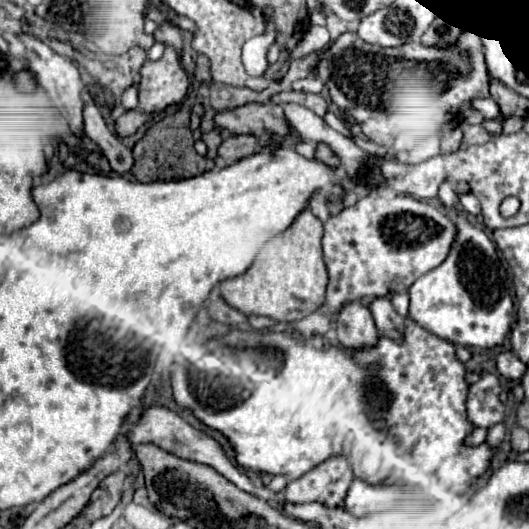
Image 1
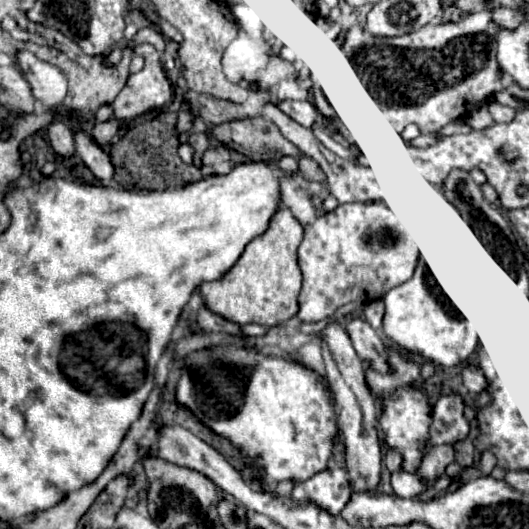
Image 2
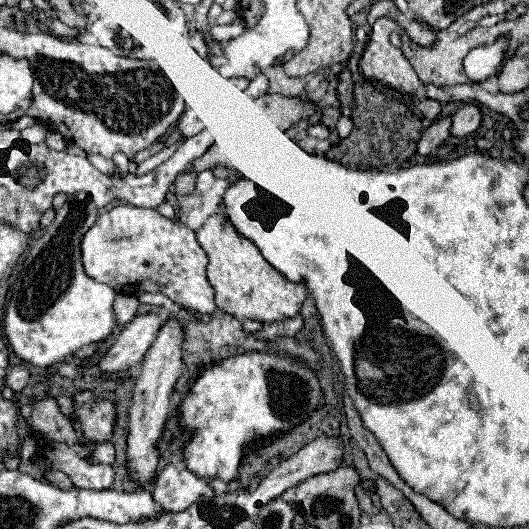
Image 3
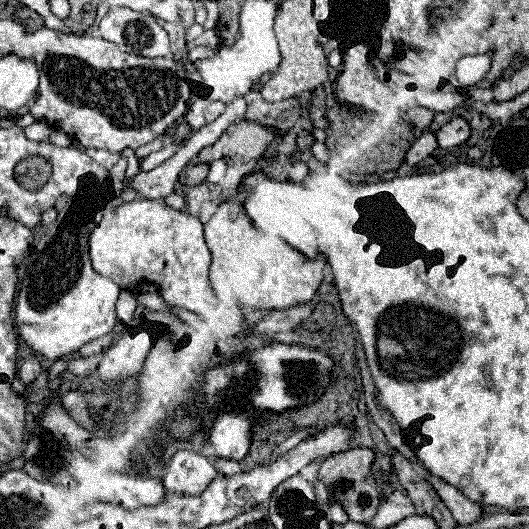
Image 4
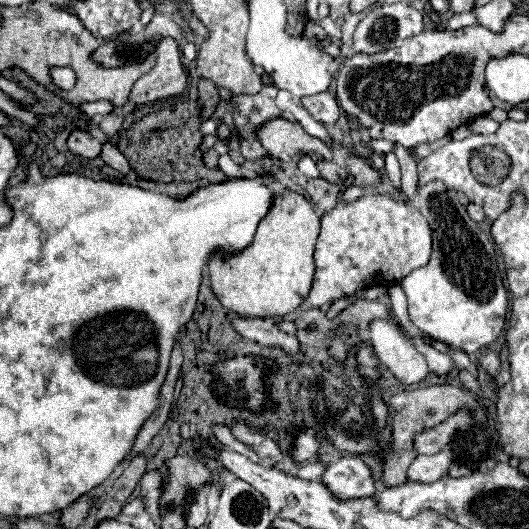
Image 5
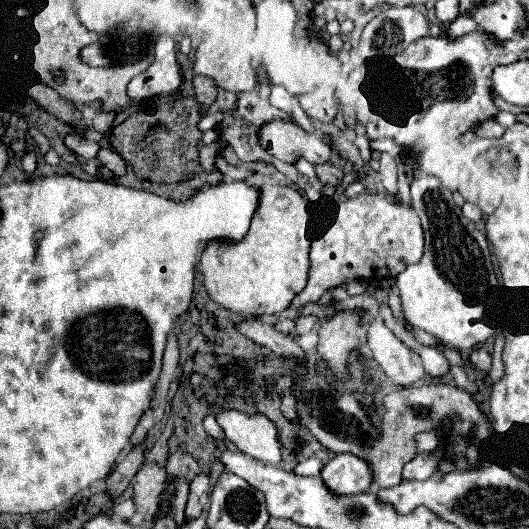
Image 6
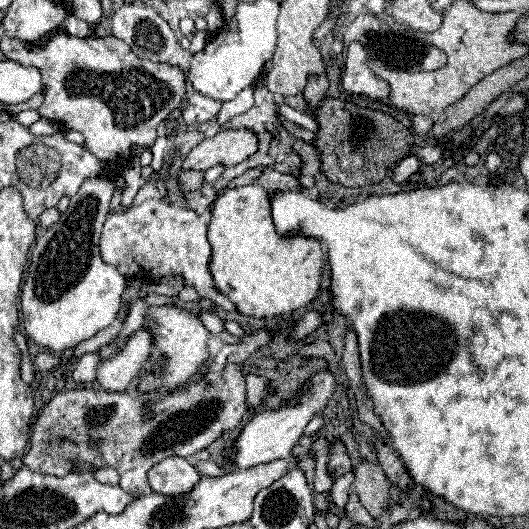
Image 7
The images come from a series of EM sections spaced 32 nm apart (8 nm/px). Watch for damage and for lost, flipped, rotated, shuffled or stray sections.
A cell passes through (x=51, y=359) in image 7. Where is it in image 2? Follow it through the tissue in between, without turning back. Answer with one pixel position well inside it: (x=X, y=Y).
(x=475, y=382)

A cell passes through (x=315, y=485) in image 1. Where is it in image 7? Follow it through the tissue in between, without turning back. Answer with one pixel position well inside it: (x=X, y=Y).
(x=175, y=476)

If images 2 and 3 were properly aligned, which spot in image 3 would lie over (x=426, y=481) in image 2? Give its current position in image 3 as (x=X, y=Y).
(x=74, y=475)

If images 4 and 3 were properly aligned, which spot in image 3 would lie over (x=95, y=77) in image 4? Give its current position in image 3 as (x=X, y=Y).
(x=88, y=83)

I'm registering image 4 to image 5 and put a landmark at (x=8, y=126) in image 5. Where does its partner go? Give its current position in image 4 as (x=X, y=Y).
(x=526, y=119)

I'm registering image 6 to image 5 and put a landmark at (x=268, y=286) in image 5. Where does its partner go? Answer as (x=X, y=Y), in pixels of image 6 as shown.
(x=262, y=284)

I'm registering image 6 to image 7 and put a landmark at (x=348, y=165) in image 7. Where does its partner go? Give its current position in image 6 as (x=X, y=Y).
(x=174, y=163)

